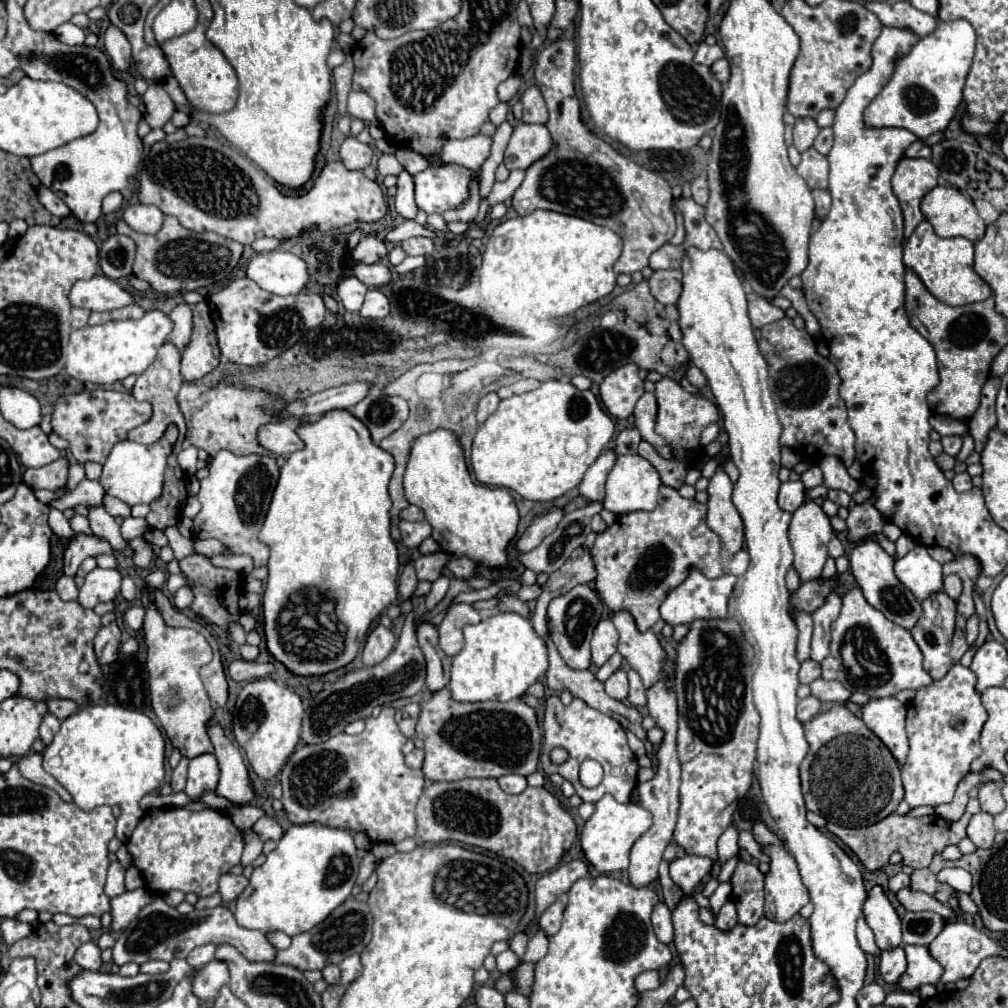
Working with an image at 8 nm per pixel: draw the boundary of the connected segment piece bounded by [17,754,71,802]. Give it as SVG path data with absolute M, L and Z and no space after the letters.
M31 754L31 756L21 758L21 760L17 762L17 768L19 768L19 772L21 772L27 780L31 780L31 782L35 782L35 784L41 784L41 786L47 786L47 788L53 788L55 792L59 792L59 796L61 796L65 802L71 802L69 792L67 792L65 788L61 788L61 784L57 784L57 780L43 770L43 766L41 766L41 756L39 756L39 754Z

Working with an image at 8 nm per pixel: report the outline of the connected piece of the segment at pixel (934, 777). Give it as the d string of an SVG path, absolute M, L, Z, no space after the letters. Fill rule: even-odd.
M955 664L945 678L931 682L929 686L917 690L917 696L907 708L907 736L909 736L909 756L901 770L903 776L903 788L905 788L905 800L911 808L915 806L939 806L949 800L953 800L955 788L959 780L969 772L971 760L981 756L979 746L979 734L987 720L987 712L981 704L981 698L975 690L975 674L971 668L965 668L961 664Z

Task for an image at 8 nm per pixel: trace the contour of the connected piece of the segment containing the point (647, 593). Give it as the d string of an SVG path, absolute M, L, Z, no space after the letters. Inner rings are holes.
M661 486L659 488L659 504L653 512L629 512L615 520L607 532L599 534L591 556L597 568L597 592L607 604L611 612L629 612L635 618L637 630L647 632L659 620L659 604L665 600L667 592L677 588L689 574L689 568L699 568L707 578L719 578L721 570L721 540L719 536L707 526L707 506L699 504L697 500L687 500L679 496L675 488Z

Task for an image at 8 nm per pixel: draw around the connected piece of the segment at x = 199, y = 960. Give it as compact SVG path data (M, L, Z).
M205 944L205 946L195 948L195 950L187 956L187 962L189 962L191 966L201 968L201 966L209 964L213 958L215 958L215 944Z

